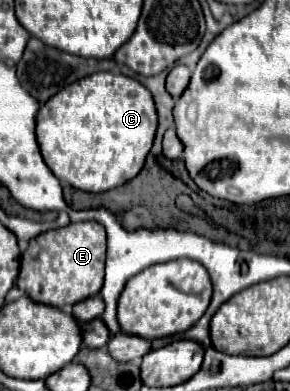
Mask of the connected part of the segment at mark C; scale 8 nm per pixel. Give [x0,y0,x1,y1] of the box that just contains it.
[37,73,159,193]

